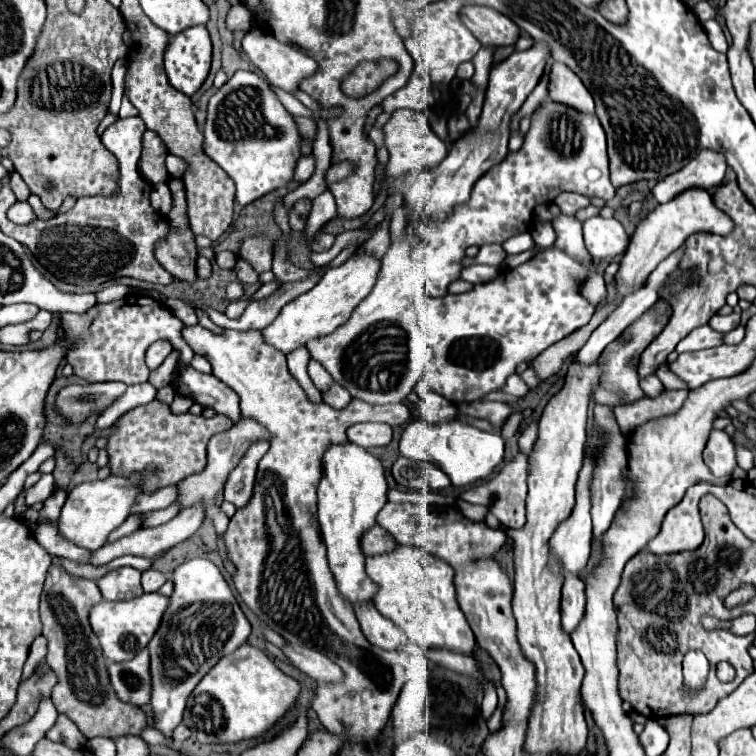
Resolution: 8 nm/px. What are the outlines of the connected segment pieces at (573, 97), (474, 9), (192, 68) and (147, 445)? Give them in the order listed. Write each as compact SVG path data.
M554 62L550 70L550 100L572 106L578 112L596 114L594 100L582 80L564 64Z
M464 6L460 20L482 44L510 46L520 36L520 28L508 16L488 6Z
M192 26L170 38L164 68L170 84L192 96L204 84L212 62L212 42L204 26Z
M150 402L146 406L138 406L130 412L126 412L118 422L116 422L116 432L108 438L108 454L110 454L110 468L114 474L130 474L134 470L142 470L142 472L156 472L158 476L154 480L146 480L146 492L158 490L162 486L170 486L176 484L176 480L182 480L184 476L190 476L194 472L200 472L206 466L206 444L208 440L218 434L224 432L232 426L232 420L224 414L216 414L212 418L204 418L204 416L172 416L168 404L162 402Z

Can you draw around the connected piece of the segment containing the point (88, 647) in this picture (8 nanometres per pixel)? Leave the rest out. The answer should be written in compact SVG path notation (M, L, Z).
M60 564L50 566L44 592L40 596L40 618L42 636L48 640L46 660L58 676L58 682L52 688L52 702L60 714L66 714L72 722L76 722L86 738L118 738L126 734L140 736L148 728L148 718L138 706L124 704L116 696L106 656L88 622L88 614L98 602L102 602L102 594L96 582L70 576Z

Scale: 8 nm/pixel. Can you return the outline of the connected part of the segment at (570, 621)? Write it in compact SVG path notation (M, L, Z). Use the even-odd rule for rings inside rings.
M564 580L562 586L562 628L572 634L586 614L586 584L584 580Z

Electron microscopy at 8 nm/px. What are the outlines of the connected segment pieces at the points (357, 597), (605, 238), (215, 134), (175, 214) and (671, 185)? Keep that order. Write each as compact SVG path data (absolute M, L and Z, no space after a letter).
M344 444L330 446L324 454L324 472L318 486L318 522L324 544L328 548L328 564L334 574L338 594L352 606L372 604L378 594L378 584L364 570L366 556L362 552L362 536L376 526L376 516L388 502L388 484L382 462L360 446Z
M594 216L594 218L588 218L584 220L584 242L586 242L586 248L588 252L598 258L598 260L614 260L618 256L622 256L628 246L630 246L630 236L626 234L624 226L616 220L616 218L602 218L602 216Z
M238 70L210 98L204 138L206 154L234 180L240 206L290 184L302 154L294 116L282 106L276 90L252 70Z
M172 178L168 182L174 198L174 208L168 216L170 224L176 228L172 236L168 236L164 242L156 246L156 256L160 264L178 280L194 284L198 280L196 274L196 244L194 234L188 228L186 218L186 194L184 184L180 178Z
M700 152L690 164L686 164L682 170L662 178L652 188L652 200L656 204L664 204L674 200L678 194L686 192L688 188L712 188L720 186L726 174L726 162L718 152Z

